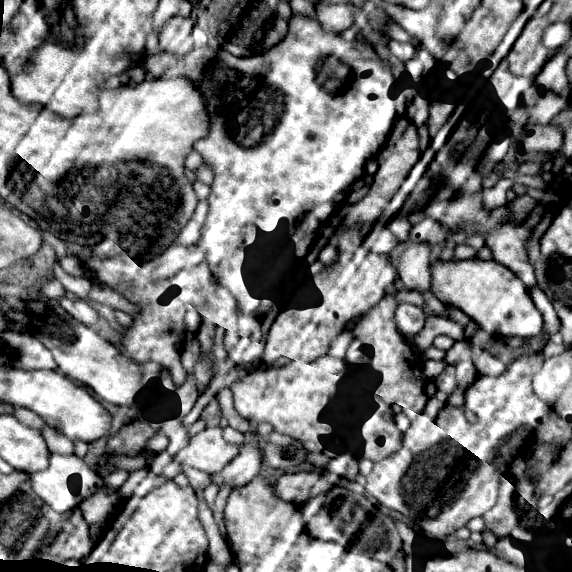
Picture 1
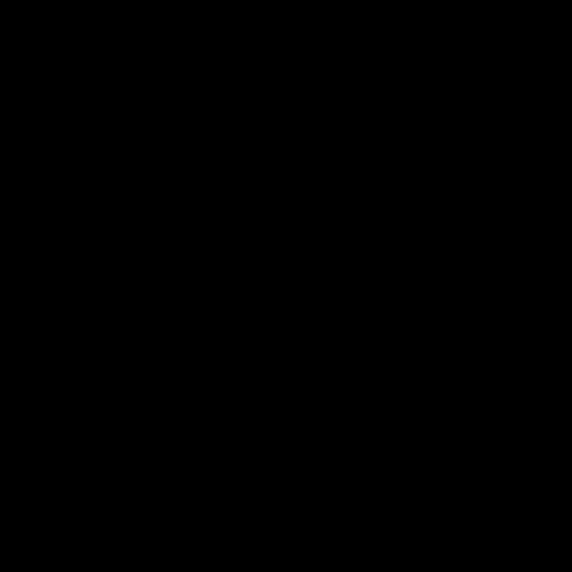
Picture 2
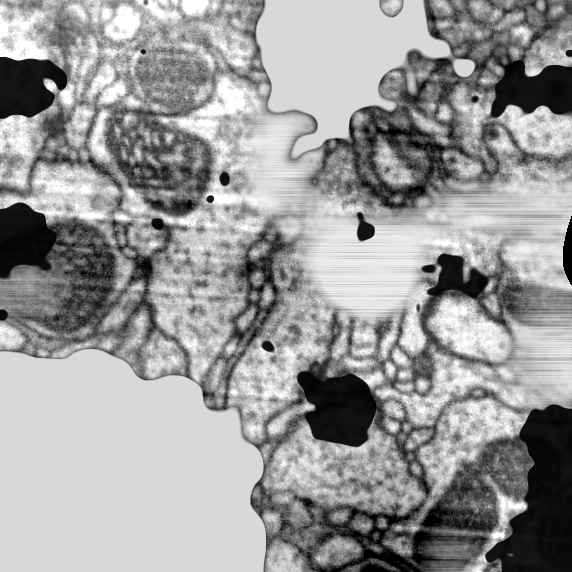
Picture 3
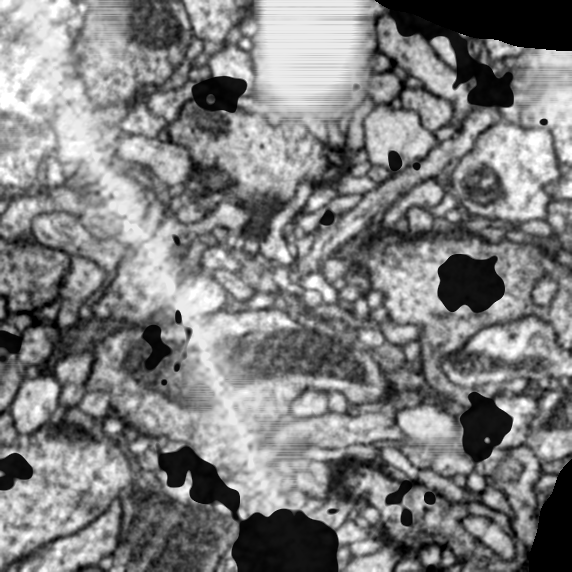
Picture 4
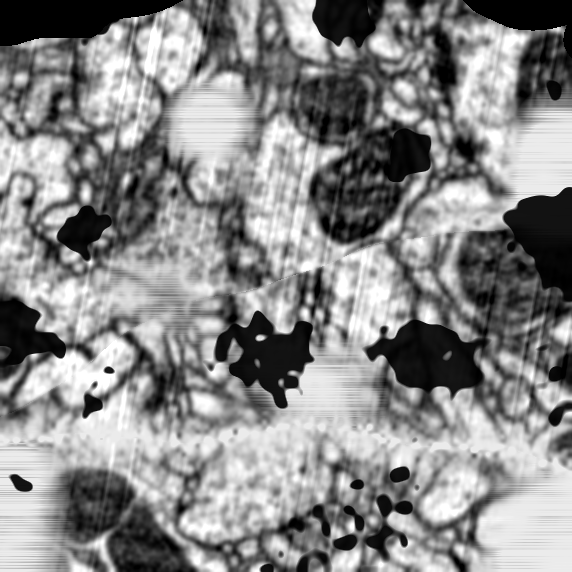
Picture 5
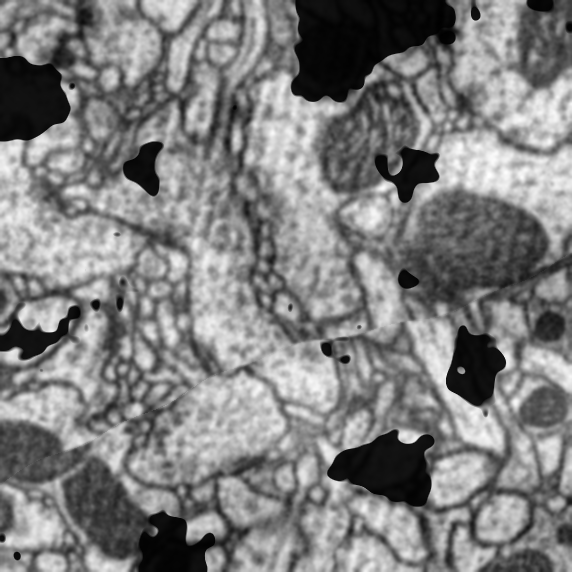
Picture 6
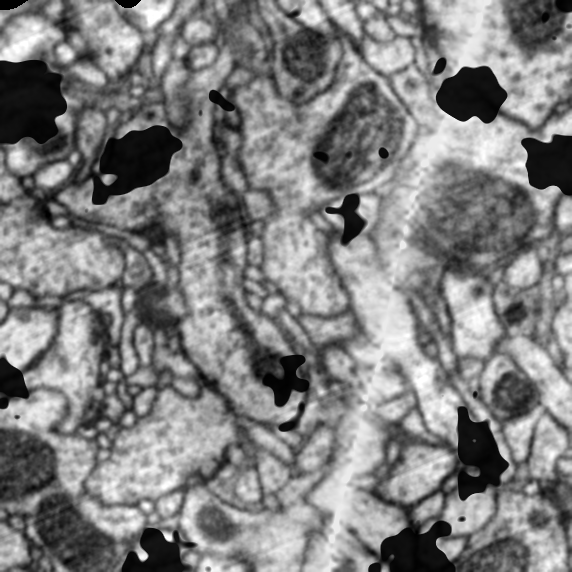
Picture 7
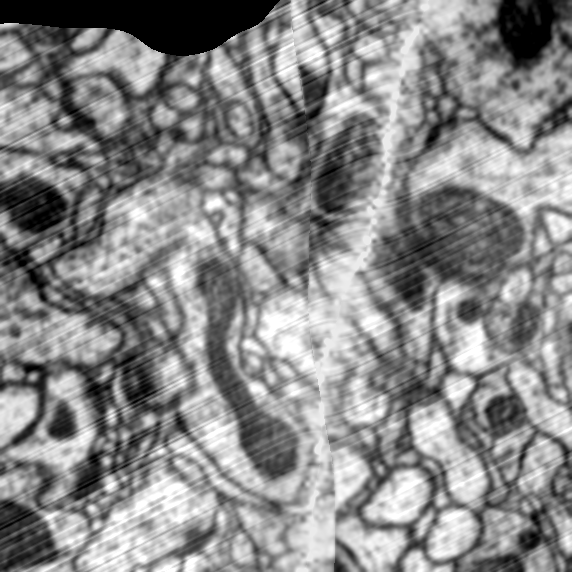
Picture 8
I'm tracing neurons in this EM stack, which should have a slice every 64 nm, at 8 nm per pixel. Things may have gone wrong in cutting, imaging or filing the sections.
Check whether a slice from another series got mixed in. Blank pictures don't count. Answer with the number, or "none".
4

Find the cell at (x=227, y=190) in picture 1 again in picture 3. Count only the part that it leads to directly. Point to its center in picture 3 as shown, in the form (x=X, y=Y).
(x=239, y=155)

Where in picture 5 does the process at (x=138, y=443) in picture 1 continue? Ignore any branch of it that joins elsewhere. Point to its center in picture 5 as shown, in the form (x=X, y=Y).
(x=466, y=527)

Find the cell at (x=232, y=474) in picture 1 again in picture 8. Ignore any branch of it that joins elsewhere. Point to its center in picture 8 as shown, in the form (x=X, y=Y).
(x=243, y=551)

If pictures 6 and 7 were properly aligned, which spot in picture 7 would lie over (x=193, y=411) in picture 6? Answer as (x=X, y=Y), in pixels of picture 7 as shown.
(x=156, y=428)

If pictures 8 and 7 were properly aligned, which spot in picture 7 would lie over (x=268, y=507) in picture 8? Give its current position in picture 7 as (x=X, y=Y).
(x=273, y=437)

